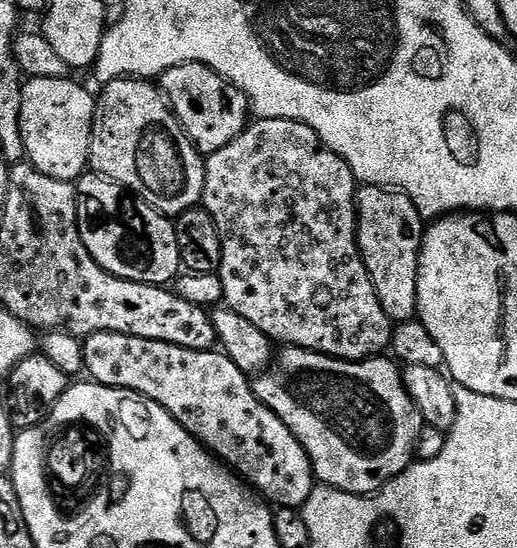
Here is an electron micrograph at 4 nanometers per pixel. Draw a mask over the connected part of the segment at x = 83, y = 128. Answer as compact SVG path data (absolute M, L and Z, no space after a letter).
M70 77L29 78L22 86L20 135L24 139L26 161L39 173L57 181L77 182L90 163L90 136L94 126L95 94L77 85Z

